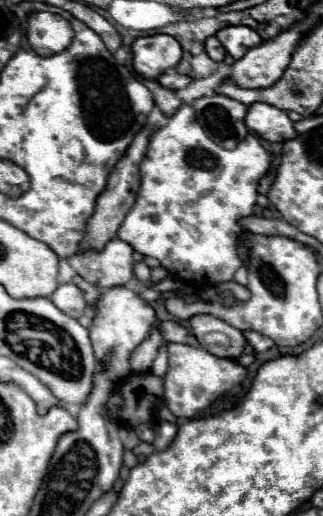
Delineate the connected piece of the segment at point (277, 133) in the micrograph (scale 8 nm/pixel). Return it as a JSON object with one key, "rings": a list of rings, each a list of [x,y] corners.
{"rings":[[[253,103],[247,109],[245,125],[257,133],[265,141],[289,141],[297,133],[293,131],[293,121],[287,117],[285,111],[267,105],[267,103]]]}

